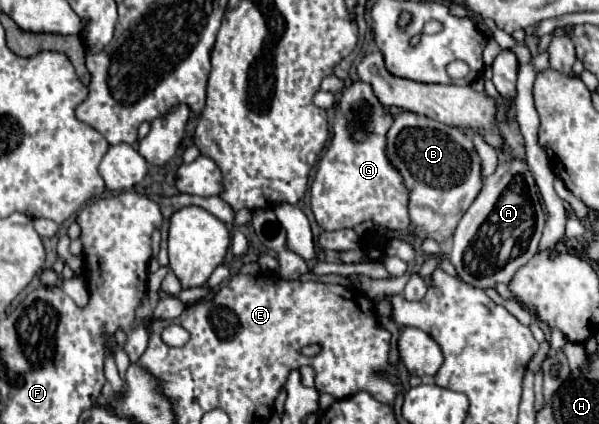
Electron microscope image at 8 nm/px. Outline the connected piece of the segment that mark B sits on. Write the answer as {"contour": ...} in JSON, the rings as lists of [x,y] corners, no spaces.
{"contour":[[[400,113],[388,131],[388,157],[410,189],[412,233],[418,239],[432,237],[446,243],[482,189],[480,157],[472,139],[456,127],[436,123],[424,115]]]}

